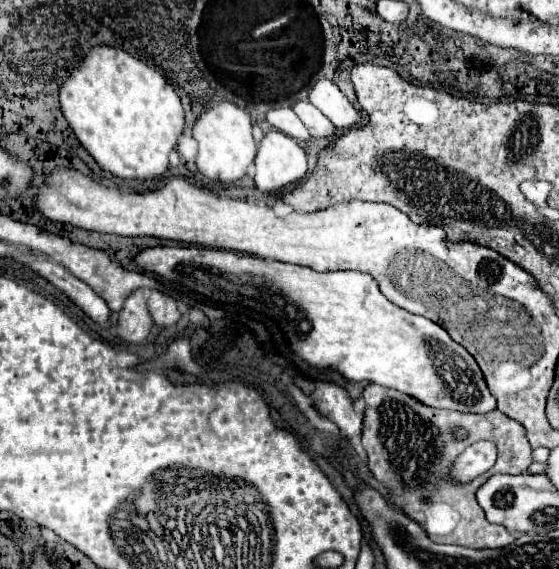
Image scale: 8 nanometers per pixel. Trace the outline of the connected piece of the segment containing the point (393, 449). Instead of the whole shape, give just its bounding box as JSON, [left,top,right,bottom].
[361,383,533,549]

